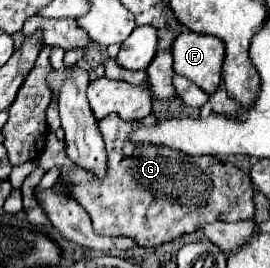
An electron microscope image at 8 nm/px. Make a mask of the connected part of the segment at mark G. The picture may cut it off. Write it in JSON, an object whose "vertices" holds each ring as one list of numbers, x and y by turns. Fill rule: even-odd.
{"vertices":[[120,117,98,121,108,151,108,173,102,179,94,177,94,173,86,173,86,169,76,169,66,157,64,141,58,141,54,133,48,135,40,155,40,167,44,171,60,165,60,177,70,177,70,181,74,181,74,199,92,217,96,233,126,235,142,247,156,247,184,233,192,233,204,223,254,219,254,189,246,171,214,157,194,159,182,157,182,153,174,153,174,149,130,145,128,139,134,125,138,125,138,121,128,123]]}

